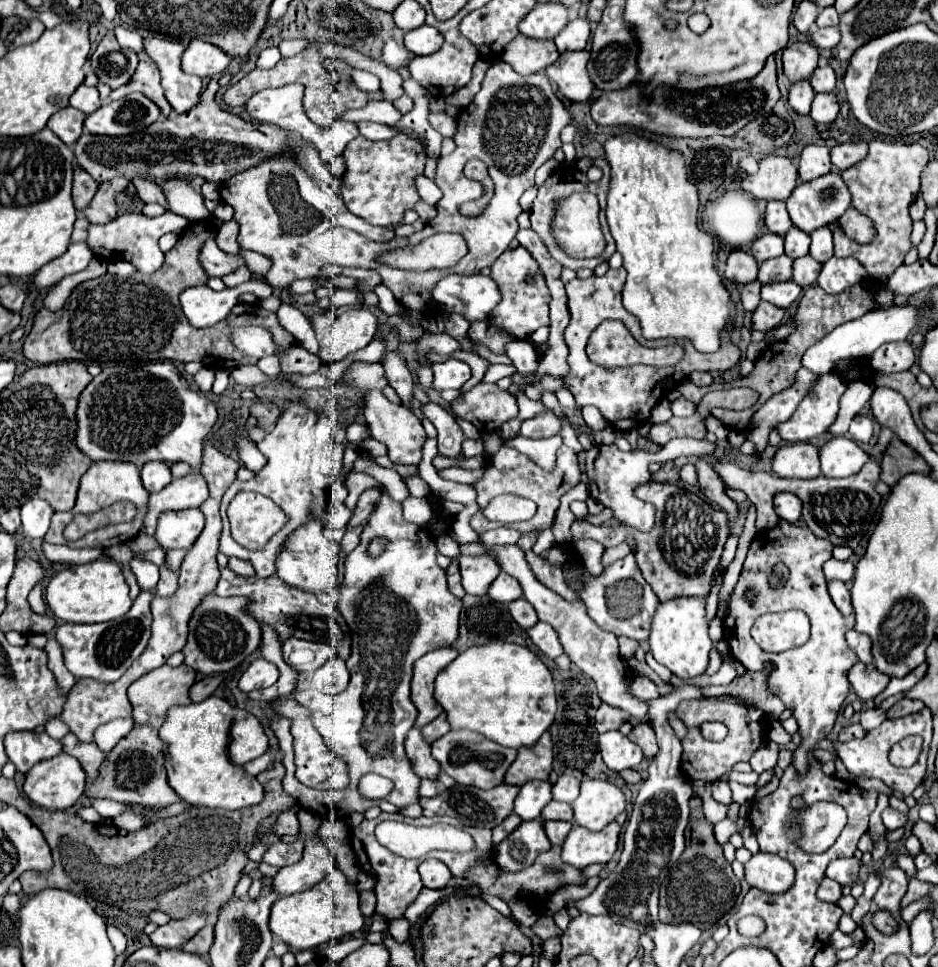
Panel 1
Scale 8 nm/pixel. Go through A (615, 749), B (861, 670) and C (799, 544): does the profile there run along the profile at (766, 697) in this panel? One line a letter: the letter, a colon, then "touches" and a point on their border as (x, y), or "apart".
A: apart
B: apart
C: touches (767, 681)

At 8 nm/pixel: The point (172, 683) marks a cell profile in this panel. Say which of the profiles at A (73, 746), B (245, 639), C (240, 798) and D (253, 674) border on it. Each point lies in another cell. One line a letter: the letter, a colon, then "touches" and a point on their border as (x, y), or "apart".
A: touches (98, 770)
B: touches (190, 667)
C: touches (164, 748)
D: apart

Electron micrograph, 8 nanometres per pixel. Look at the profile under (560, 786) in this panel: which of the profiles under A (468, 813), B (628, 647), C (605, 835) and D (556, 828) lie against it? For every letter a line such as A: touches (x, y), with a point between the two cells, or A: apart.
A: apart
B: apart
C: apart
D: apart

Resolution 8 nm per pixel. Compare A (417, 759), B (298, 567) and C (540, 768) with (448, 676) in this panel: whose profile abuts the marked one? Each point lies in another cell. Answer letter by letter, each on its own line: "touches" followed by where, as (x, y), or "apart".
A: apart
B: apart
C: touches (534, 742)

